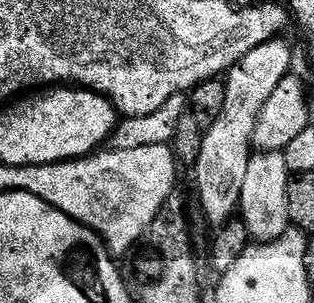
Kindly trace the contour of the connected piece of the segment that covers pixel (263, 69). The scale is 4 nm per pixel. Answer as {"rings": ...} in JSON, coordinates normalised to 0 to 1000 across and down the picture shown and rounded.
{"rings":[[[908,125],[857,129],[841,149],[793,168],[774,195],[745,211],[717,251],[720,317],[713,320],[713,363],[701,370],[701,386],[672,419],[653,422],[643,459],[643,488],[631,498],[631,528],[618,538],[618,591],[631,601],[631,657],[643,667],[643,696],[656,706],[662,733],[682,756],[704,756],[748,719],[771,667],[771,627],[777,624],[777,584],[790,571],[796,515],[803,508],[803,462],[815,399],[841,360],[854,320],[879,297],[879,281],[904,267],[924,244],[924,205],[936,182],[924,172],[924,155],[908,142]]]}

